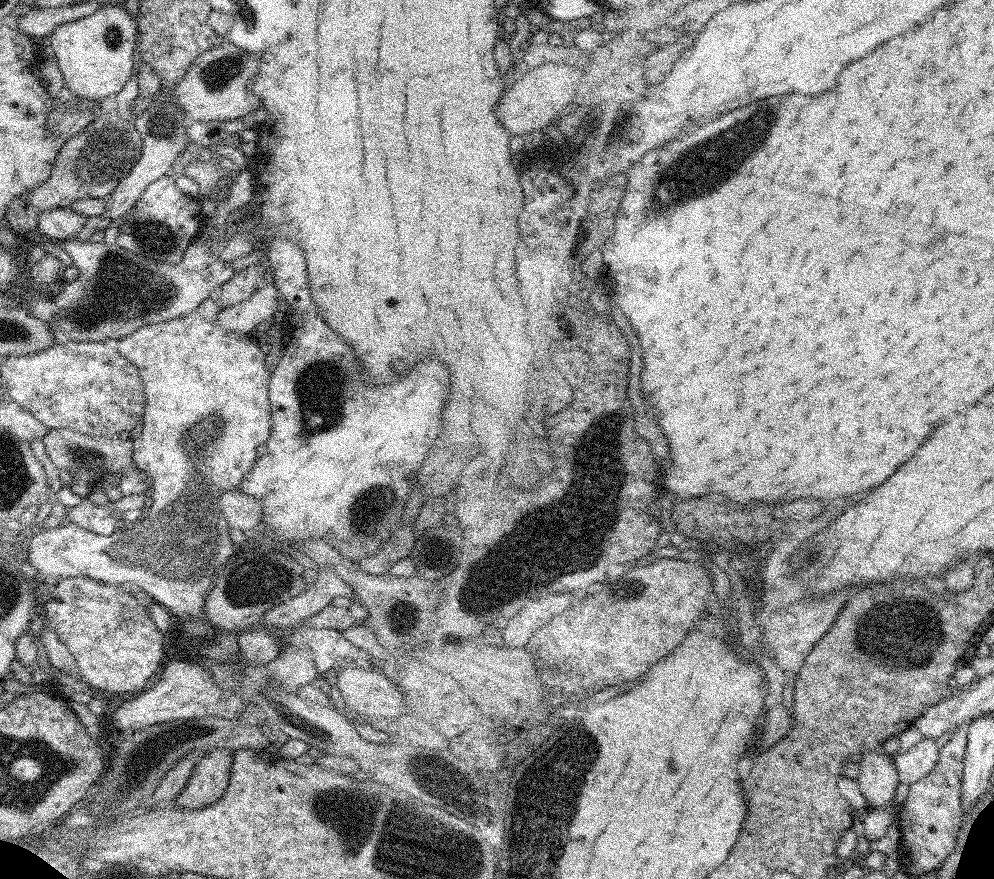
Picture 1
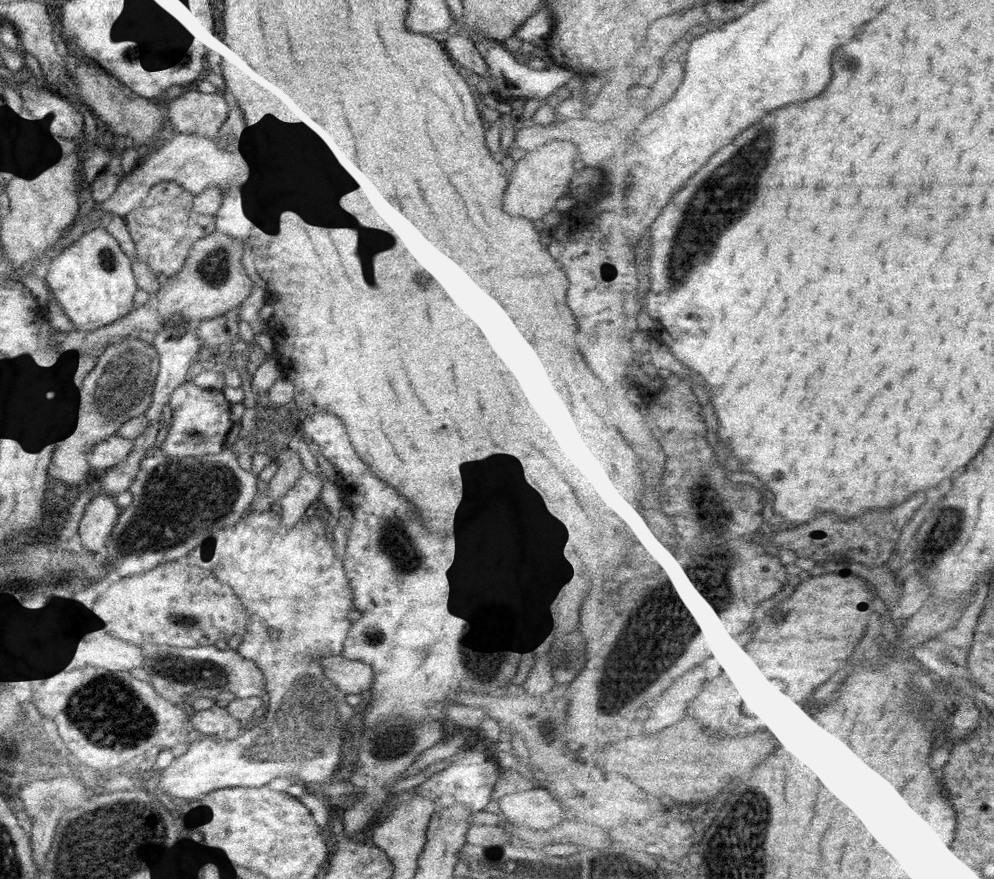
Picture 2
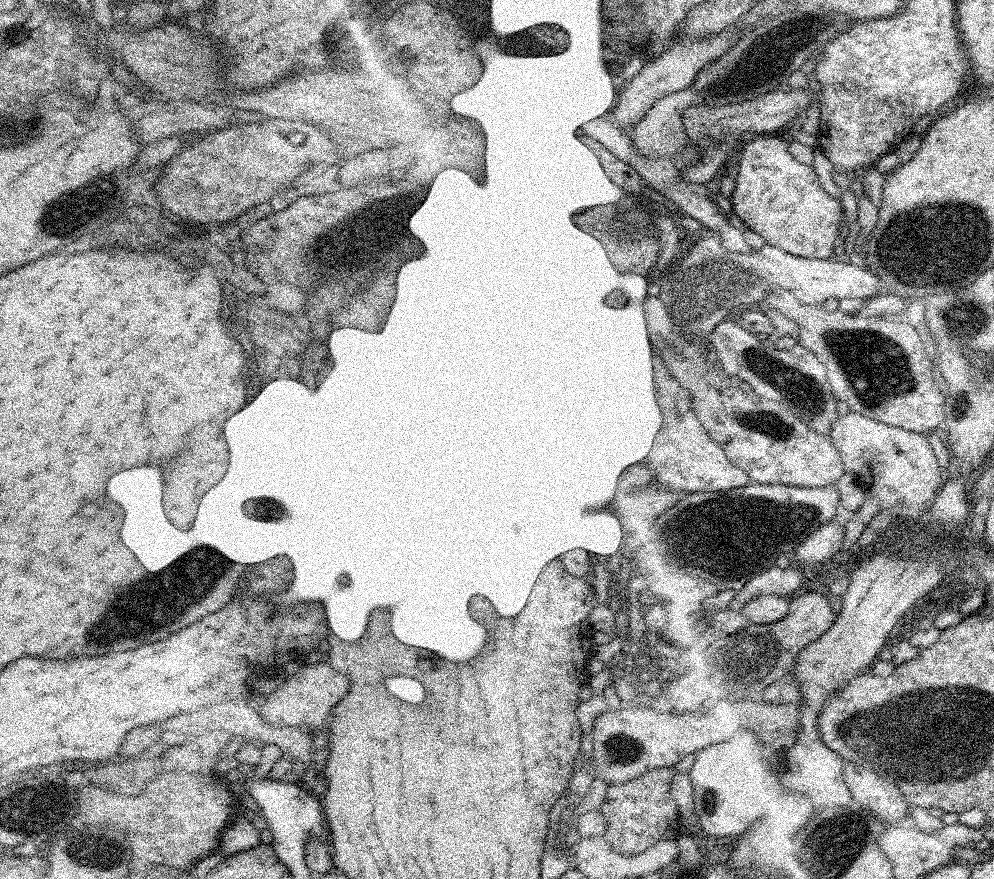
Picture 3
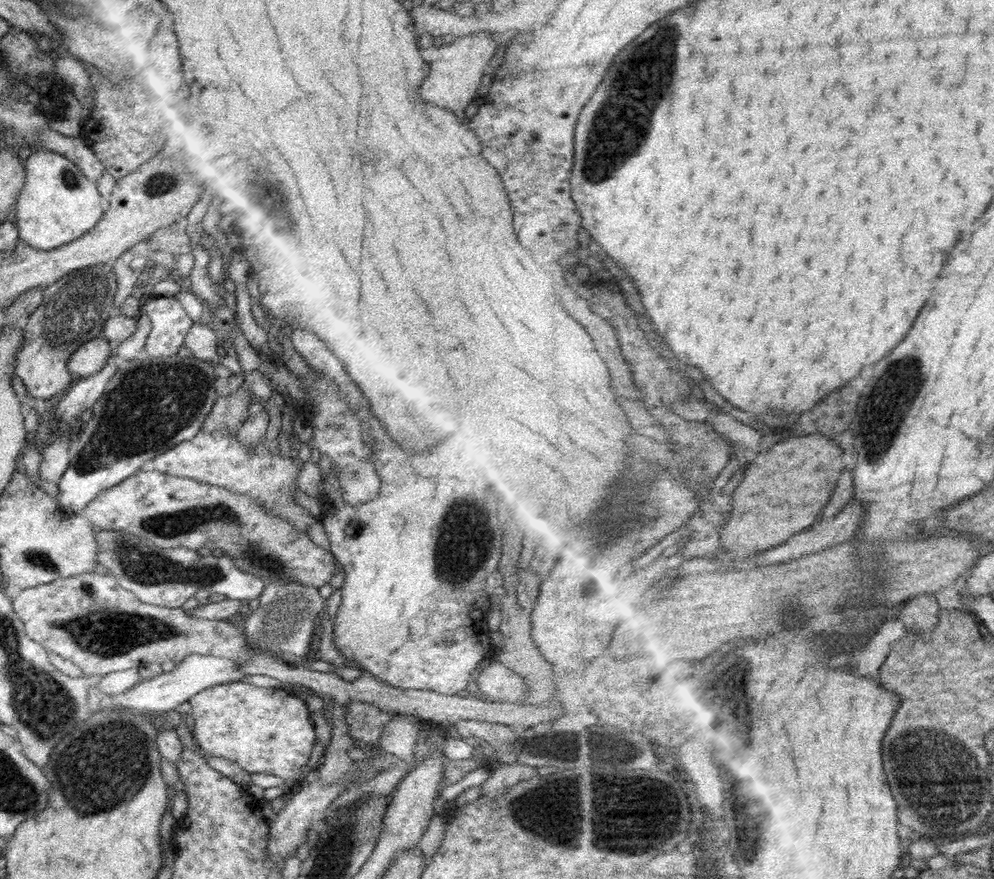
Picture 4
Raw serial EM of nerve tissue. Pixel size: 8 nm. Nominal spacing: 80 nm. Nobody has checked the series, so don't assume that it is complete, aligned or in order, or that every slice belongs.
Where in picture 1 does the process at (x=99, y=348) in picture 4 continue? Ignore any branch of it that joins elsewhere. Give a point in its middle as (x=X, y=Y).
(x=59, y=225)

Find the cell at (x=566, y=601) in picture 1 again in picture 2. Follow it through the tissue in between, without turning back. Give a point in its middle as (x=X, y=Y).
(x=673, y=707)

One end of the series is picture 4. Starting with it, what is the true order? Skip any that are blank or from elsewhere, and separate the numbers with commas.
4, 3, 2, 1

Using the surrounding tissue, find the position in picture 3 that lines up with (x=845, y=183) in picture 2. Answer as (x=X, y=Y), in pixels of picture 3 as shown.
(x=24, y=572)

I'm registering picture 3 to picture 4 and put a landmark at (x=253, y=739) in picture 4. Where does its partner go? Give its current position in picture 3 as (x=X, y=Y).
(x=794, y=194)

